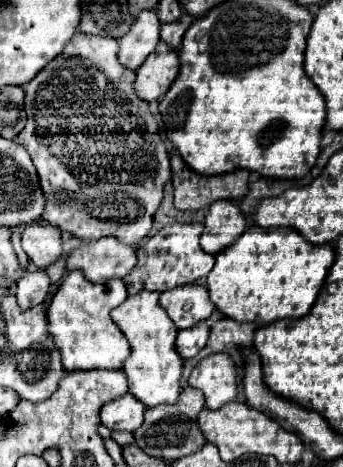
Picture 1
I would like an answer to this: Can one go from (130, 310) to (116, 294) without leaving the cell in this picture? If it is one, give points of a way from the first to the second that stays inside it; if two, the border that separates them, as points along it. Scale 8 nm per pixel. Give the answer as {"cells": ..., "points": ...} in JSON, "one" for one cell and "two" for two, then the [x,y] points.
{"cells":"two","points":[[130,350],[126,337],[123,337],[118,325],[114,324],[111,317],[114,308],[123,304],[129,297]]}

